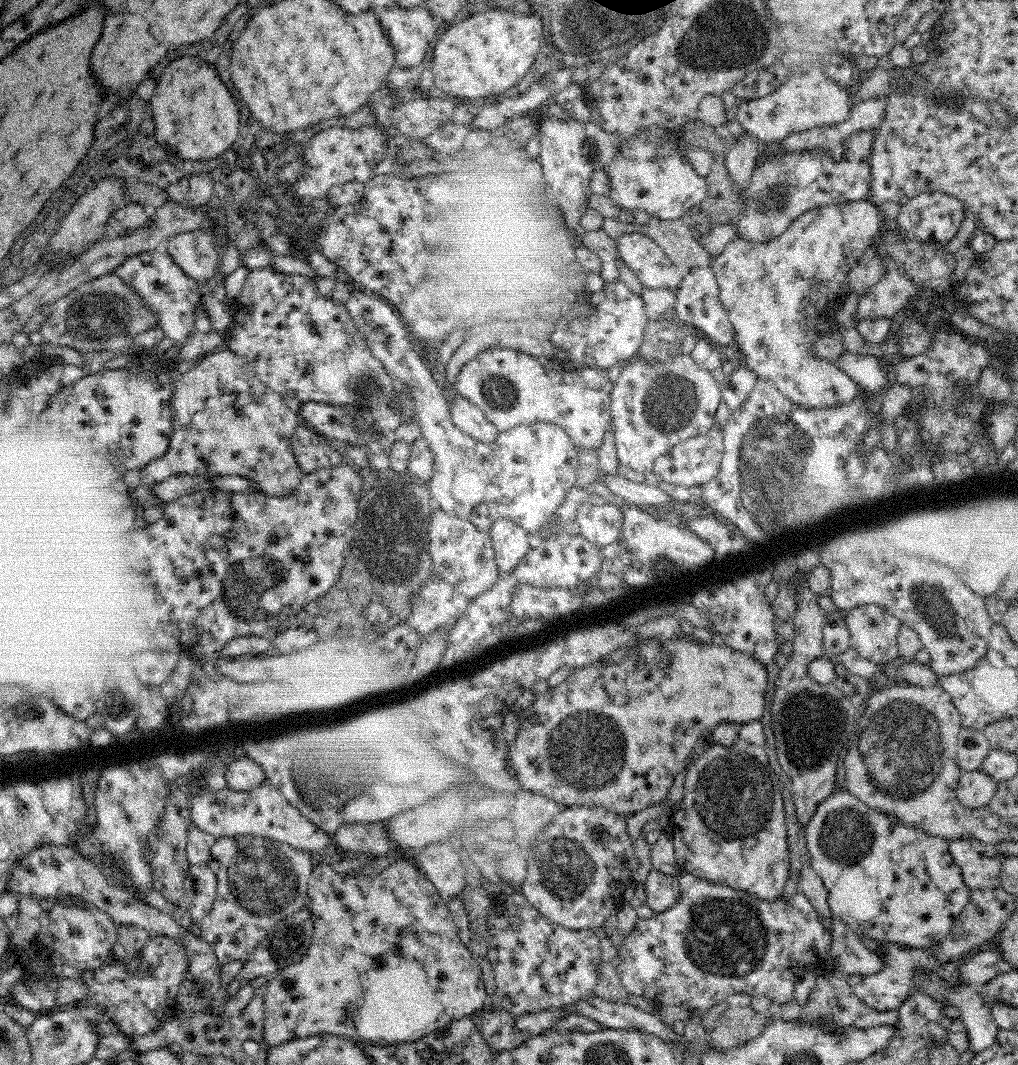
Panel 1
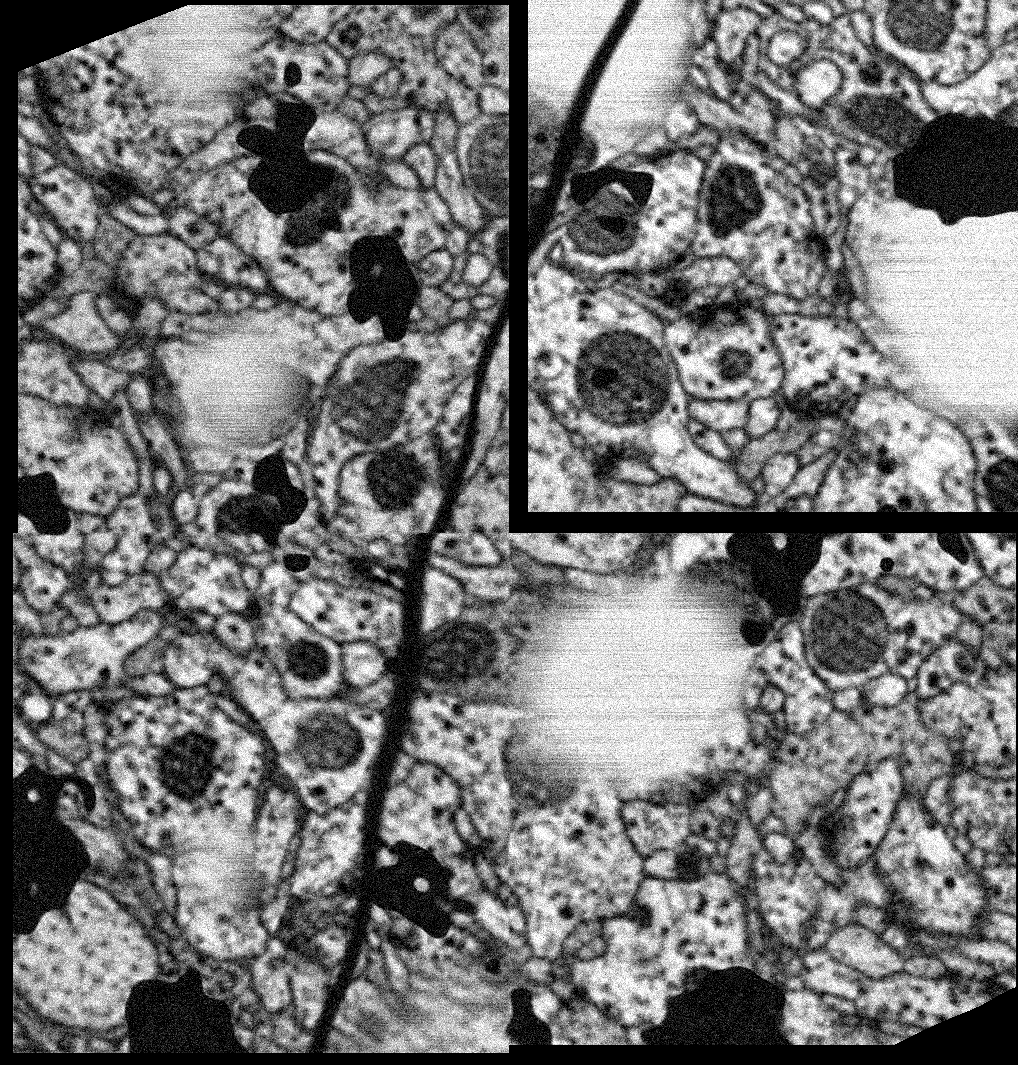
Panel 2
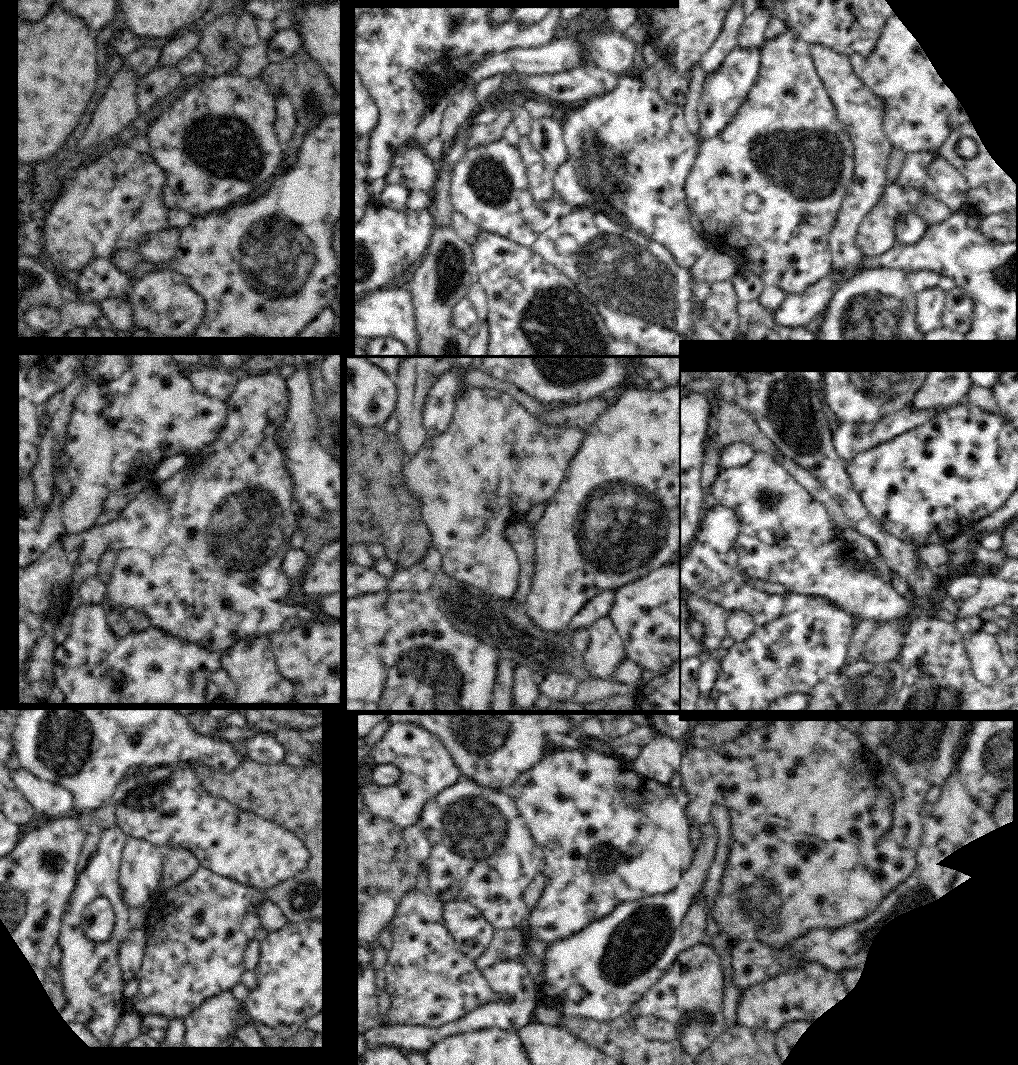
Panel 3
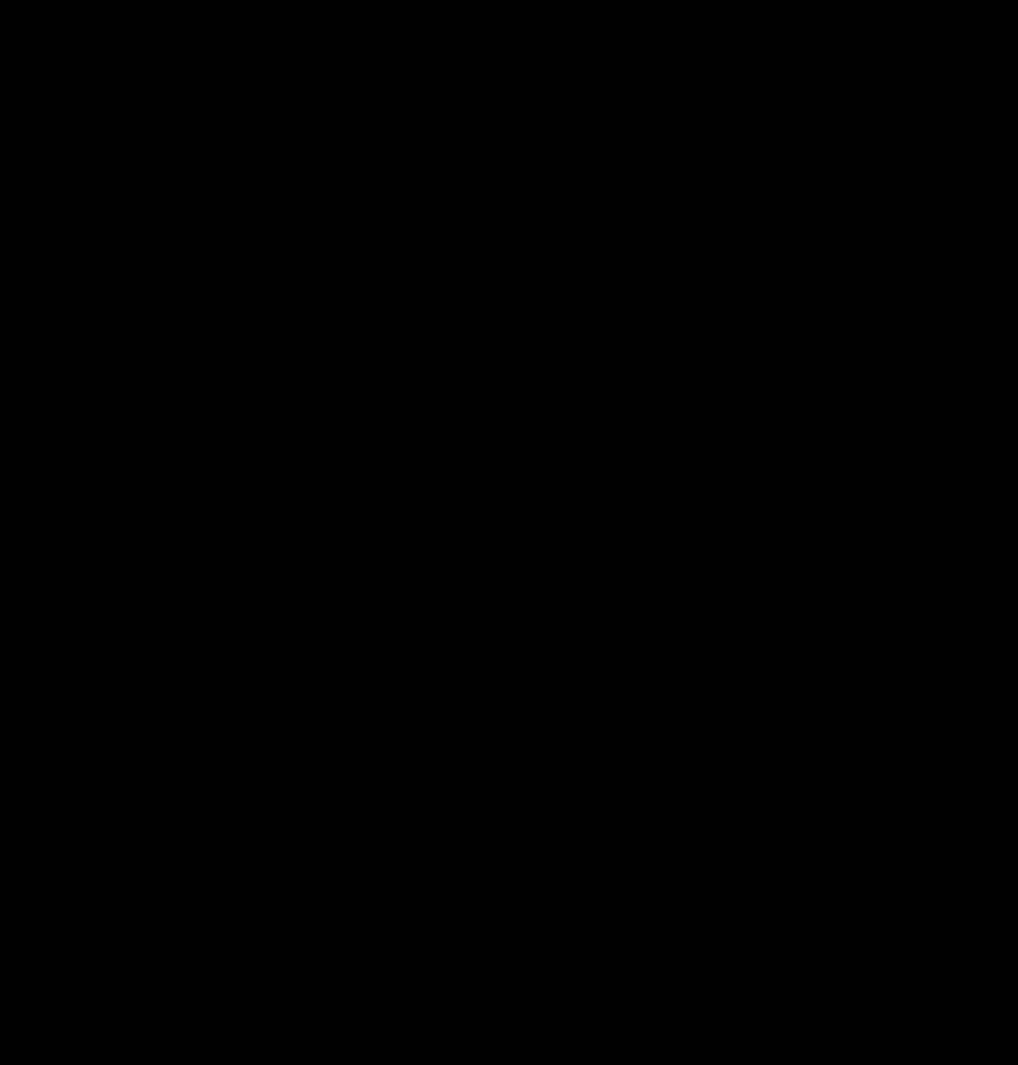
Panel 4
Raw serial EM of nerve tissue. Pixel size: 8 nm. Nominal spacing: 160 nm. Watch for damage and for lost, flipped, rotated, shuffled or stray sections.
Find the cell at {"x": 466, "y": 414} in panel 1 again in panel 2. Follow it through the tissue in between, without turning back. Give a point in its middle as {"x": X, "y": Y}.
{"x": 363, "y": 663}

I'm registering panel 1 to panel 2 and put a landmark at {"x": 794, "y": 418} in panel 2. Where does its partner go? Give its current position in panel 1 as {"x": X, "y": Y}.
{"x": 492, "y": 894}

